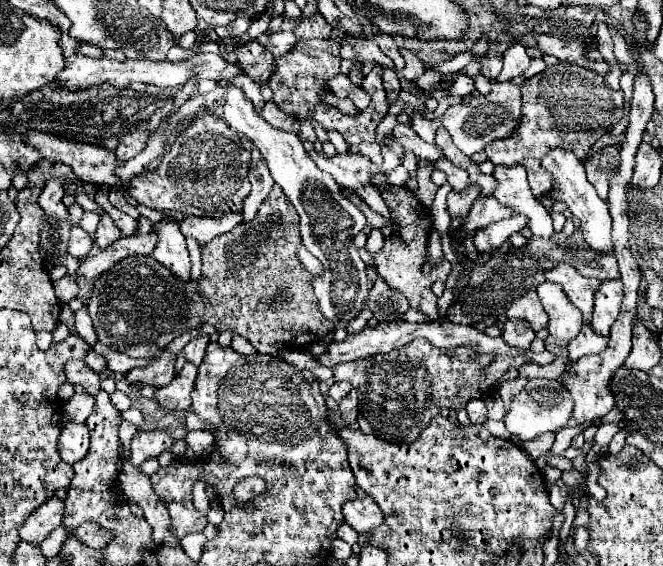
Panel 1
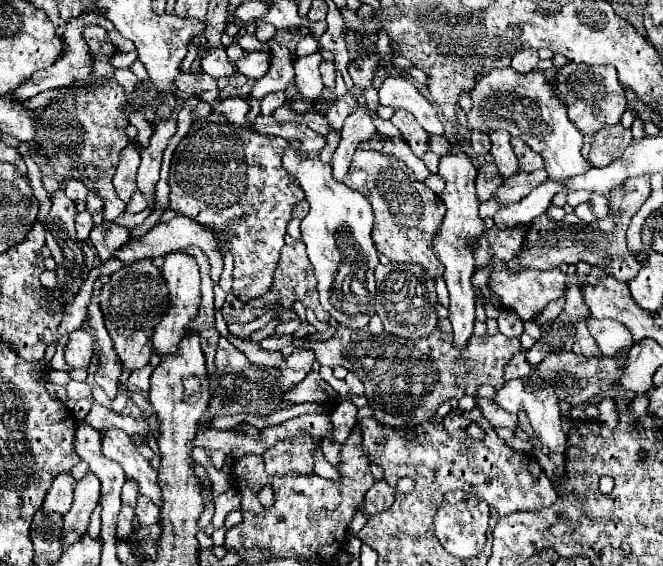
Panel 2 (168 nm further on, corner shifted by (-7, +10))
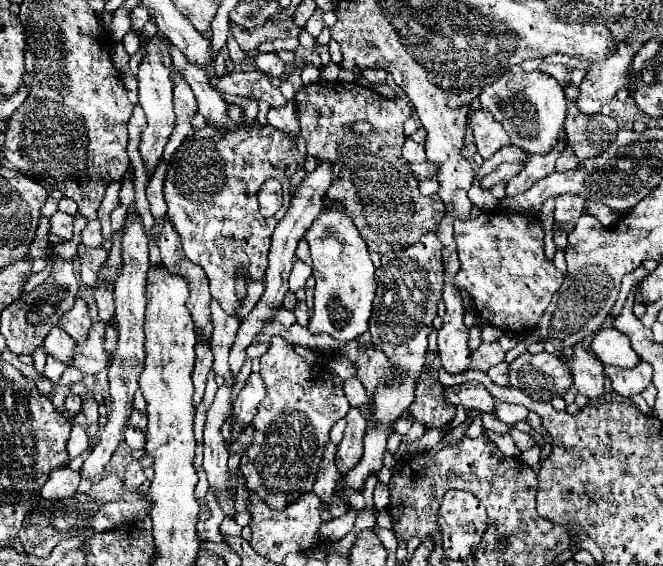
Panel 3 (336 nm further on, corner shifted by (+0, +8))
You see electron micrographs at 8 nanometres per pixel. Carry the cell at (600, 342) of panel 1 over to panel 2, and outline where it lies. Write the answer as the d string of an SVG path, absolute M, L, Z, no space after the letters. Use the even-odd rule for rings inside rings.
M589 319L587 321L589 333L597 341L599 349L607 357L619 357L629 353L629 349L635 345L631 331L621 325L619 321L609 321L609 319Z

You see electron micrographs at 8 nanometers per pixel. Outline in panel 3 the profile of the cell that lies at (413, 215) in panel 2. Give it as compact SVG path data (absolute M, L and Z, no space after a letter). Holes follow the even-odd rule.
M320 81L306 85L296 93L294 101L300 115L300 135L306 141L308 153L332 163L334 181L326 197L338 199L346 205L348 215L370 251L382 255L406 249L438 227L446 215L444 203L438 195L420 195L418 181L402 159L402 147L406 141L404 123L410 117L408 111L412 111L406 101L398 97L386 99L368 87L346 81ZM352 121L368 121L374 127L374 133L368 139L352 137L348 131Z

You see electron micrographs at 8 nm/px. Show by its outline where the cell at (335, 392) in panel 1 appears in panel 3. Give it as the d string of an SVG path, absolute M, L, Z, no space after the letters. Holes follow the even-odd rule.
M350 377L342 383L342 389L344 389L344 395L350 403L350 407L362 407L362 405L368 405L368 397L366 397L366 391L364 391L364 385L356 379L356 377Z

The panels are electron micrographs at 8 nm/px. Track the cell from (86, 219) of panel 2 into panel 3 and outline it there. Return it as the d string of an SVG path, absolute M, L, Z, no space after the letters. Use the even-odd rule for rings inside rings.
M54 213L52 217L50 217L50 231L54 233L54 235L58 235L60 239L64 239L64 241L68 241L68 239L72 239L72 223L74 223L74 217L72 215L66 215L66 213Z

